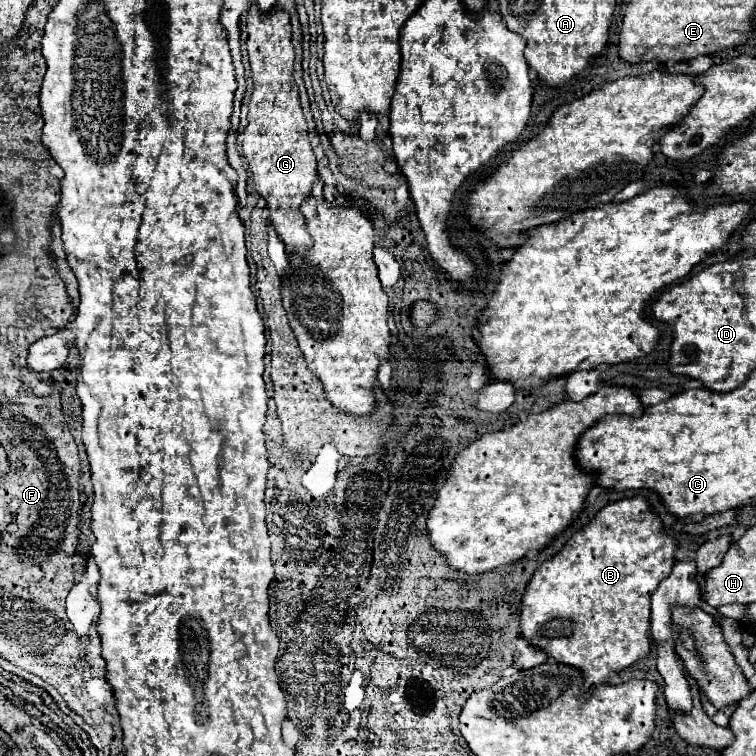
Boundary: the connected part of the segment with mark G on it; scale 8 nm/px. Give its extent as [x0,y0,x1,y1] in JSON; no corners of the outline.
[242,4,316,250]

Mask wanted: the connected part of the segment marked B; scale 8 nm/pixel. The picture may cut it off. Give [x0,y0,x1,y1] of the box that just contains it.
[520,494,678,692]

